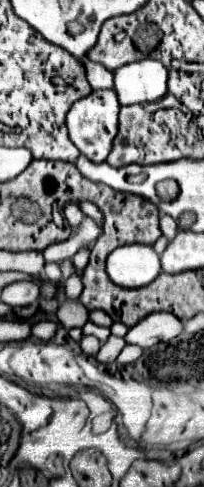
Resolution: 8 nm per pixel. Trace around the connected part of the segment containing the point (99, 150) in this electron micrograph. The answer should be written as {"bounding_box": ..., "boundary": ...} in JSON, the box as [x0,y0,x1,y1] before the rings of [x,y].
{"bounding_box":[66,89,120,163],"boundary":[[[96,89],[90,95],[78,99],[66,117],[66,127],[70,133],[72,143],[80,149],[82,155],[86,155],[94,163],[102,163],[112,147],[112,139],[118,133],[118,111],[120,103],[114,93],[114,89]]]}

